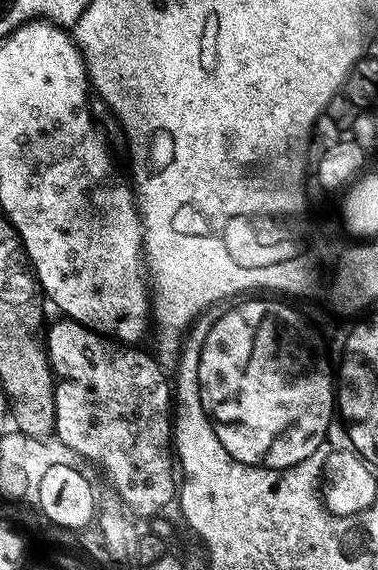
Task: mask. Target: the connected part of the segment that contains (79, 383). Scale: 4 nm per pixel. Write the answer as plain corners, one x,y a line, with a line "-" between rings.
58,318
54,325
47,327
44,332
46,341
46,354
50,359
50,371
54,373
54,436
64,445
71,447
78,458
83,461
91,460
94,464
102,467
102,472
106,475
109,487
120,497
126,507
135,517
150,516
157,517
170,503
176,500
176,460
172,455
172,384
166,380
166,372
157,364
159,361
153,355
149,356
146,352
141,352
141,347
127,346
121,342
115,342
107,338
100,332
93,332
80,322
69,318

